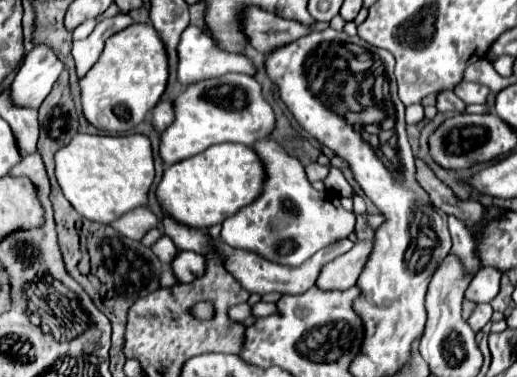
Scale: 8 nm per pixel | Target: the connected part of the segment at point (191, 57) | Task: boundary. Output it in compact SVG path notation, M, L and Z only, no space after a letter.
M189 25L179 41L179 81L191 85L201 79L219 77L225 73L245 73L255 77L255 65L247 57L221 53L211 37L197 25Z

